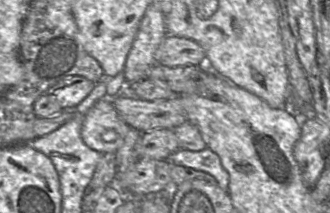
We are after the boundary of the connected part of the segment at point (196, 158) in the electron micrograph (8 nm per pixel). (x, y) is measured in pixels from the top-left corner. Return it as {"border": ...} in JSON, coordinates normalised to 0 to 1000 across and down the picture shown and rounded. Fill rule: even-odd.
{"border":[[[624,690],[609,709],[539,700],[506,746],[512,765],[573,784],[636,817],[679,897],[691,901],[694,817],[673,779],[664,732]]]}

